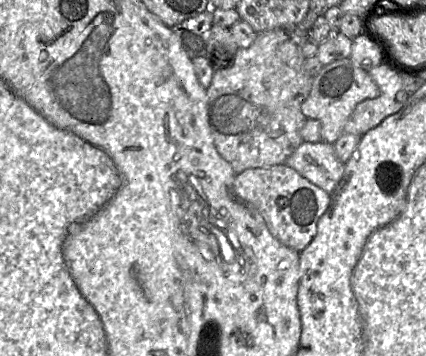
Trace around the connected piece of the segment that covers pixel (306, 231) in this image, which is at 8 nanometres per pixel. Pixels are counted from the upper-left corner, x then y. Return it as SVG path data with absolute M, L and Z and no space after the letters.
M286 164L249 168L235 175L233 192L254 206L270 233L283 245L303 251L317 233L317 224L331 203L331 195Z

